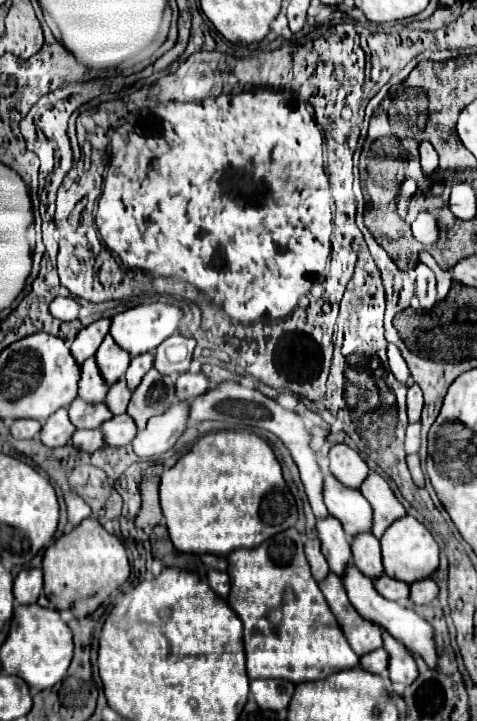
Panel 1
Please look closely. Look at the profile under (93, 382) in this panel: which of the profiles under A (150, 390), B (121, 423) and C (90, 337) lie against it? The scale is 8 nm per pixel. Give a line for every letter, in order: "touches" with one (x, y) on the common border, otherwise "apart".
A: apart
B: apart
C: touches (86, 360)

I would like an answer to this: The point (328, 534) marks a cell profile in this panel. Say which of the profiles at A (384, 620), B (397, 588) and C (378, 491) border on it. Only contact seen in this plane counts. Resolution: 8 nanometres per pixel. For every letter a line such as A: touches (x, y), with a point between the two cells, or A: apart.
A: touches (345, 570)
B: apart
C: apart

